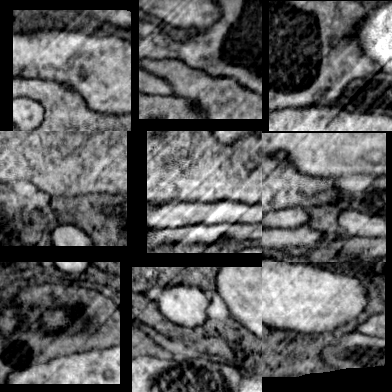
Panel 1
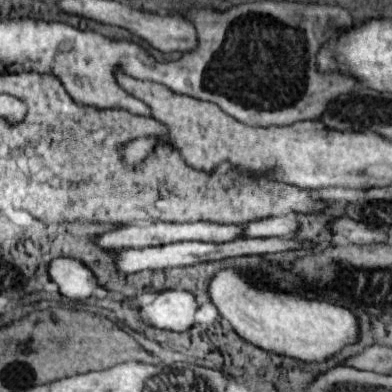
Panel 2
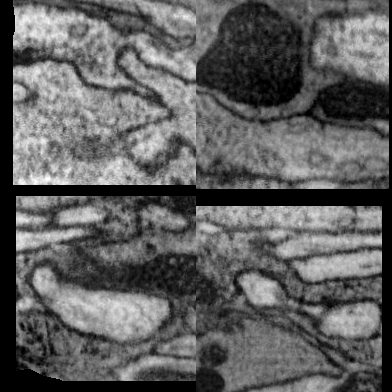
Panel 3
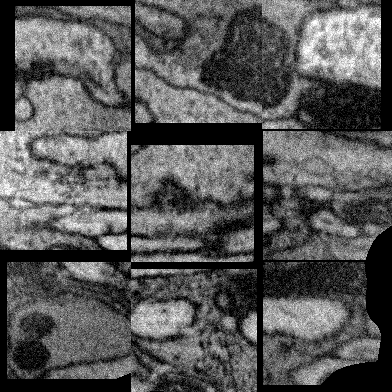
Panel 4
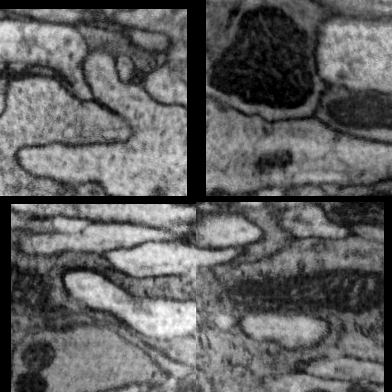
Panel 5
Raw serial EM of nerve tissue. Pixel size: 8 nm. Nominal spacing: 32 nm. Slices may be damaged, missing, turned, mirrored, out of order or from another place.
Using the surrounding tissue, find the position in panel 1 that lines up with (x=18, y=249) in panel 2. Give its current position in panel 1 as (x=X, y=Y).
(x=22, y=219)

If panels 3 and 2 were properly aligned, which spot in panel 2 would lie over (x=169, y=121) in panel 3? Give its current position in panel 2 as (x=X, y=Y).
(x=156, y=133)

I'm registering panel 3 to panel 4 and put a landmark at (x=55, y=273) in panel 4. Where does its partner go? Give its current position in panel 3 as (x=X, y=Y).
(x=236, y=301)

